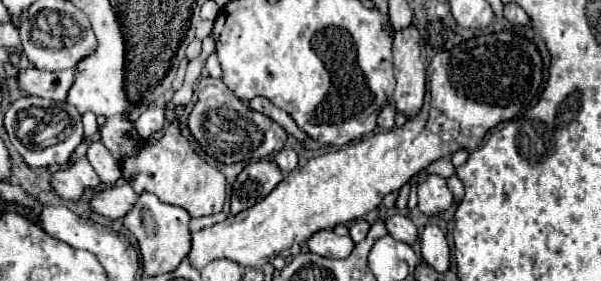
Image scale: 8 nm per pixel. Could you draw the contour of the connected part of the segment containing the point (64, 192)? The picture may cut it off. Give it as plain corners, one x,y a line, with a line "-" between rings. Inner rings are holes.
86,157
76,159
68,169
56,171
51,179
51,186
62,199
68,201
80,201
86,193
86,189
96,187
96,171
88,163
-
58,183
58,187
57,187

